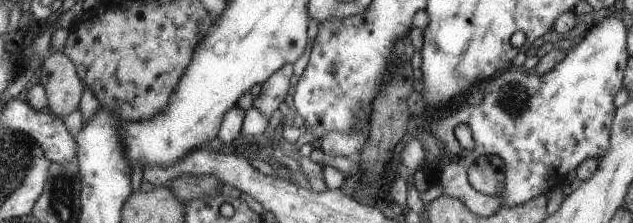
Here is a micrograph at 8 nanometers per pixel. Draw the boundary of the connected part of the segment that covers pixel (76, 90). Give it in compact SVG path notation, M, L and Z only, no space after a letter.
M64 51L50 54L44 64L44 70L38 74L38 82L47 88L49 111L65 119L74 110L79 110L85 84L80 78L76 64Z

